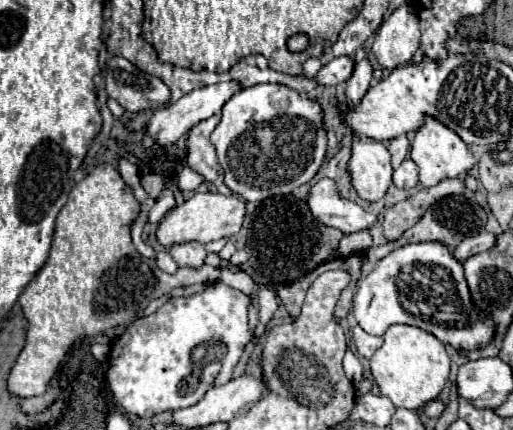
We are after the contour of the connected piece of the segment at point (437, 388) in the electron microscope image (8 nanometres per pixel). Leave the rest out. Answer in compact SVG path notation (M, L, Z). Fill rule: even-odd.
M392 325L384 333L384 345L372 355L370 369L382 395L386 395L396 407L416 411L428 401L438 399L446 387L450 357L446 347L434 335L410 325Z

